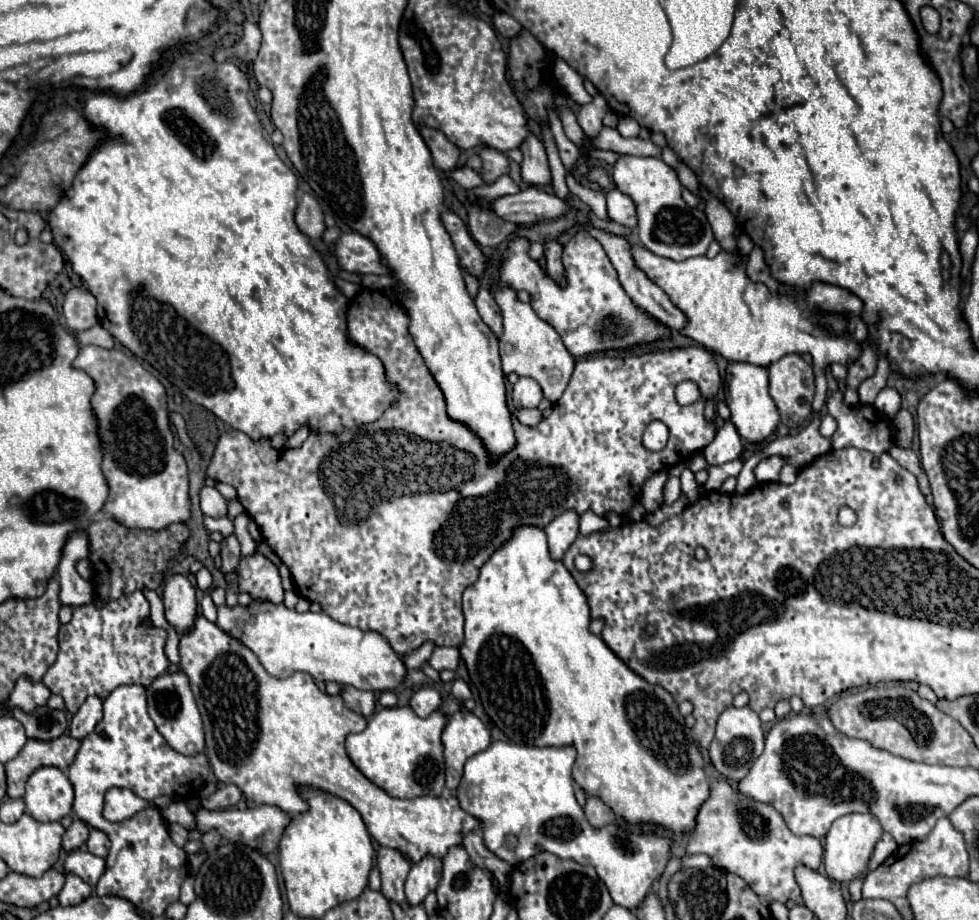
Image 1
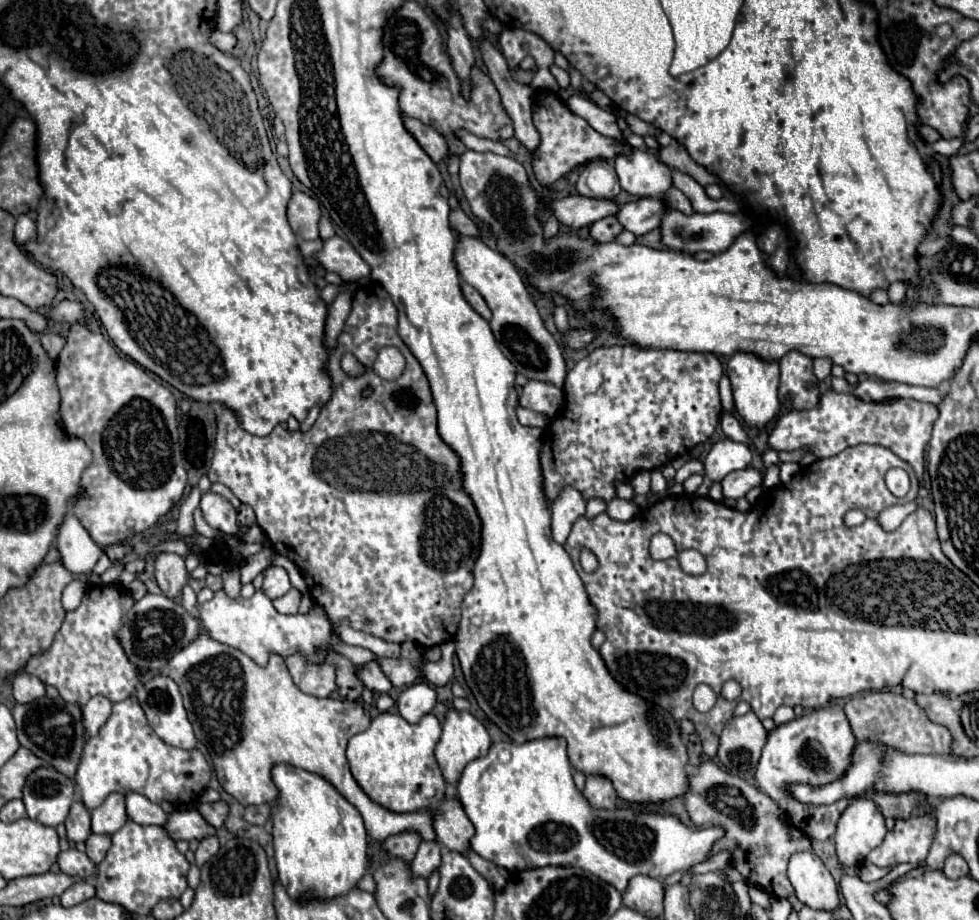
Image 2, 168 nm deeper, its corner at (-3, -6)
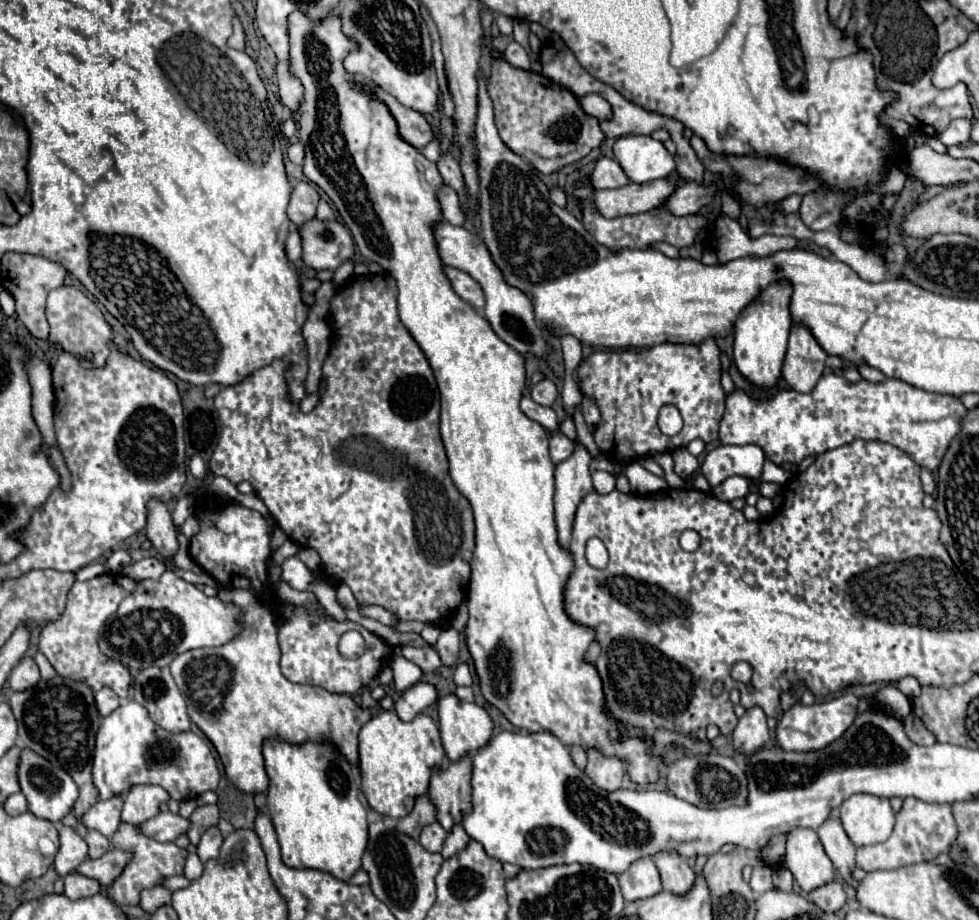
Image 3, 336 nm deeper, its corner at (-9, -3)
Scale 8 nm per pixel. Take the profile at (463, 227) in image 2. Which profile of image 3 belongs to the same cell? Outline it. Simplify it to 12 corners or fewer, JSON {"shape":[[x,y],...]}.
{"shape":[[441,187],[439,203],[443,219],[463,225],[467,215],[451,187]]}

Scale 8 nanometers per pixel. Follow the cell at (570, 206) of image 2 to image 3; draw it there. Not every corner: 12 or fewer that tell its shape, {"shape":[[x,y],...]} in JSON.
{"shape":[[667,179],[593,193],[607,217],[659,207],[675,187]]}

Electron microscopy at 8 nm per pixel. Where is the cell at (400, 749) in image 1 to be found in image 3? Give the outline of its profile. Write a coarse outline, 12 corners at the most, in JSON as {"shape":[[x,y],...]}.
{"shape":[[381,711],[359,731],[361,789],[401,819],[447,761],[439,725]]}

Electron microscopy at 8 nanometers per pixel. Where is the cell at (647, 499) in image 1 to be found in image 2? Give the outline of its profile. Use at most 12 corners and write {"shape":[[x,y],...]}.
{"shape":[[649,472],[635,474],[629,480],[635,494],[649,494]]}

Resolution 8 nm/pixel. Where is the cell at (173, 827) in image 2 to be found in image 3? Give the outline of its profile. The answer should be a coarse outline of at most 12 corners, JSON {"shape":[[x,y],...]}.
{"shape":[[179,813],[141,823],[141,833],[155,841],[175,841],[187,833],[191,821]]}

